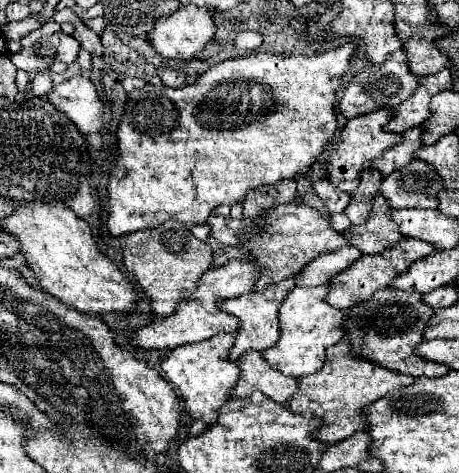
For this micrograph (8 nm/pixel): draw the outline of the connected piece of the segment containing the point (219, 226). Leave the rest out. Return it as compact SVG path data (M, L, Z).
M212 213L206 223L210 227L210 235L222 245L240 245L238 231L250 225L250 221L246 221L246 219L236 221L232 217L222 217L222 215L216 215L216 213Z

